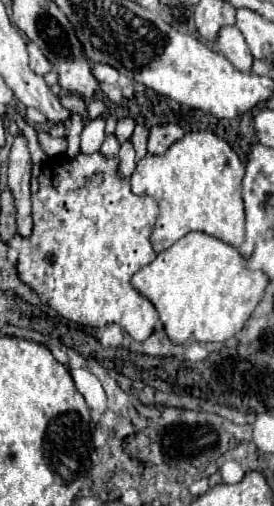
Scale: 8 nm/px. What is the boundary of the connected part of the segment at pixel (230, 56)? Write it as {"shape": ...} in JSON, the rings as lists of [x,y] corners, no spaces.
{"shape":[[[234,25],[222,27],[218,33],[218,39],[214,43],[214,49],[222,53],[238,71],[250,71],[252,69],[252,53],[248,51],[248,45],[244,41],[244,35]]]}

